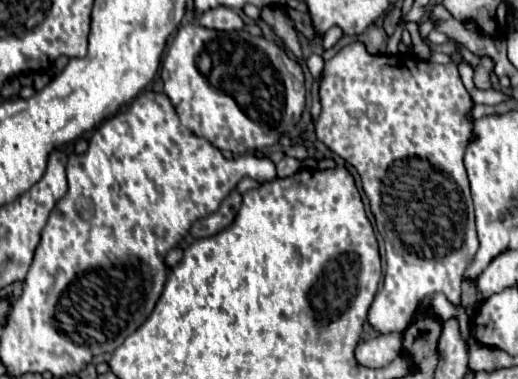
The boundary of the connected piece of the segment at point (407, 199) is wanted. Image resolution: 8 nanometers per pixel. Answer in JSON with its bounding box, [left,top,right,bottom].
[316,43,478,335]

